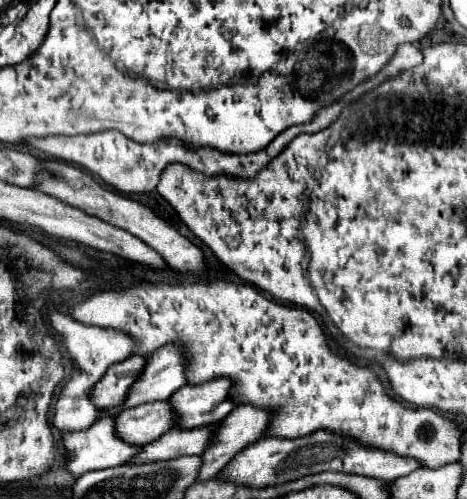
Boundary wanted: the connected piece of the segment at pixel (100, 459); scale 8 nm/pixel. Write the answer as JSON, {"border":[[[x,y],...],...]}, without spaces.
{"border":[[[104,415],[100,421],[96,421],[96,425],[92,425],[92,429],[88,429],[84,433],[64,435],[64,445],[66,445],[68,457],[70,457],[68,471],[72,471],[78,477],[88,471],[94,471],[94,469],[126,465],[130,459],[134,459],[142,451],[142,445],[132,445],[128,441],[122,441],[122,437],[116,433],[116,417],[112,417],[112,415]]]}

